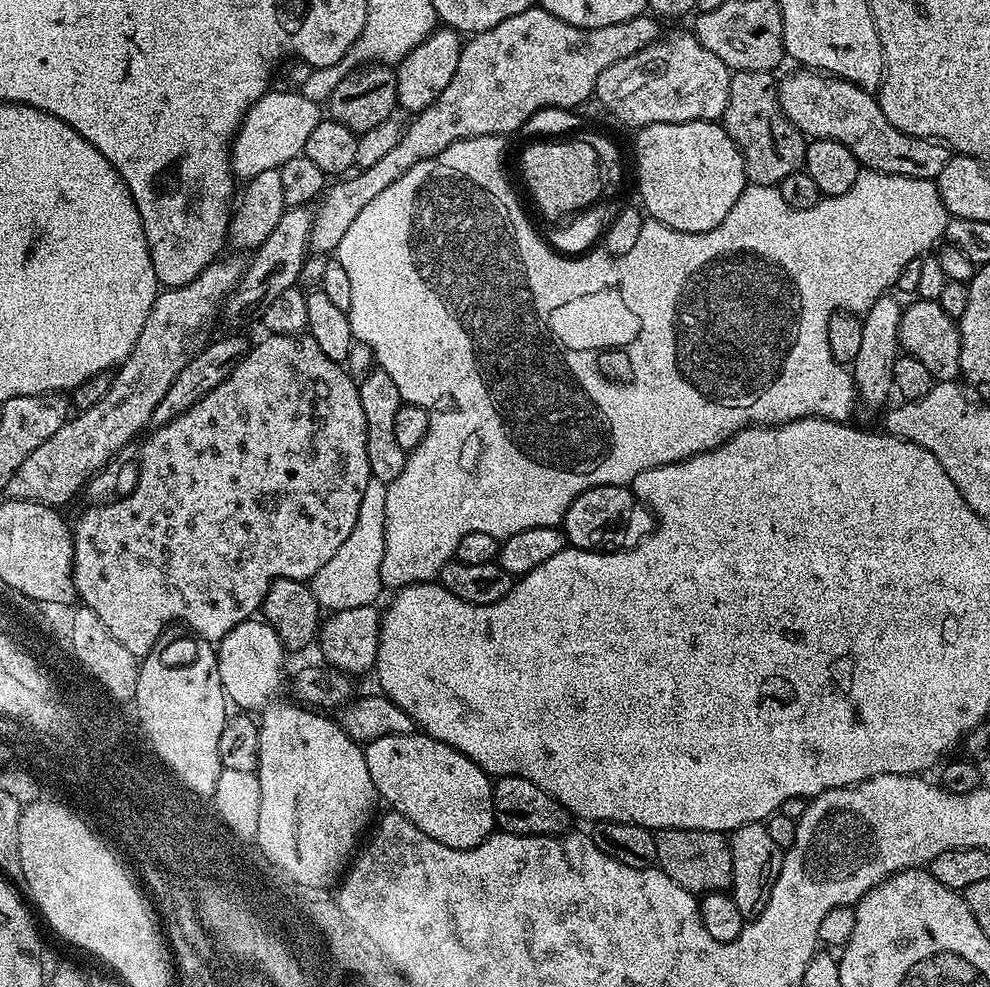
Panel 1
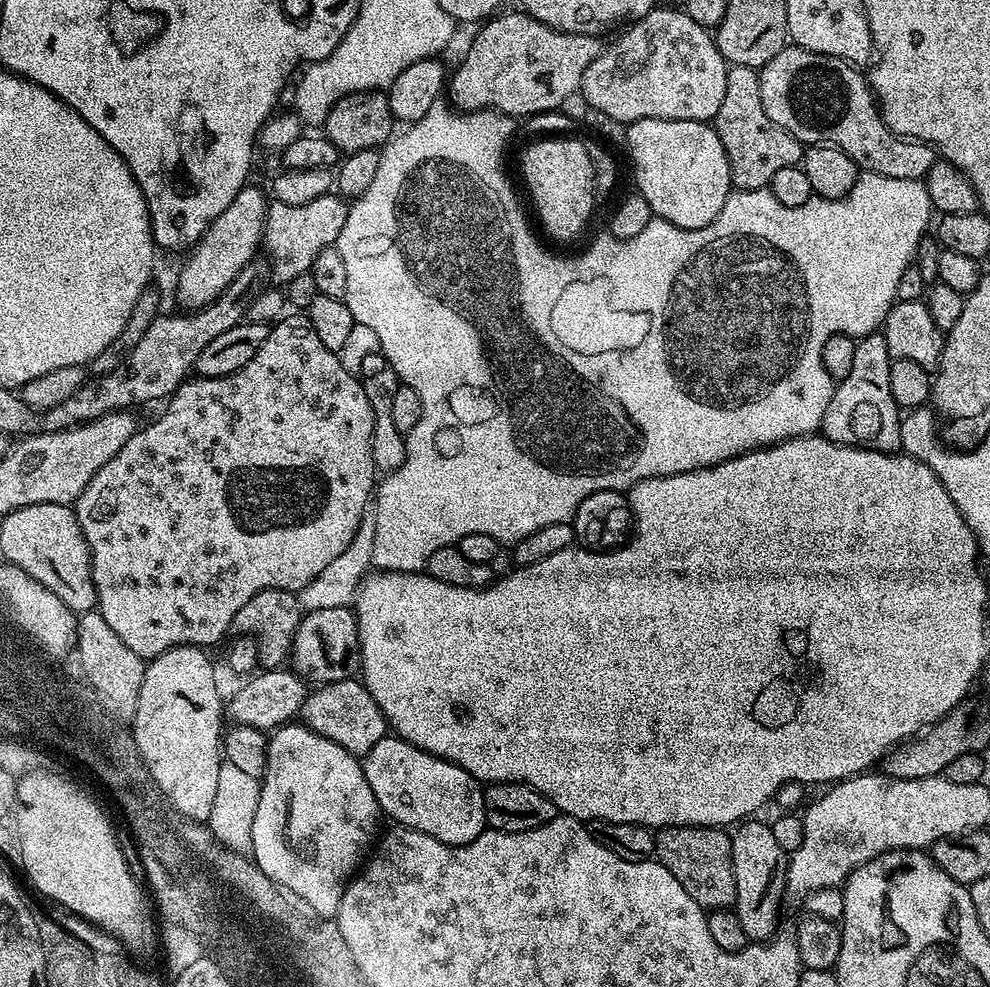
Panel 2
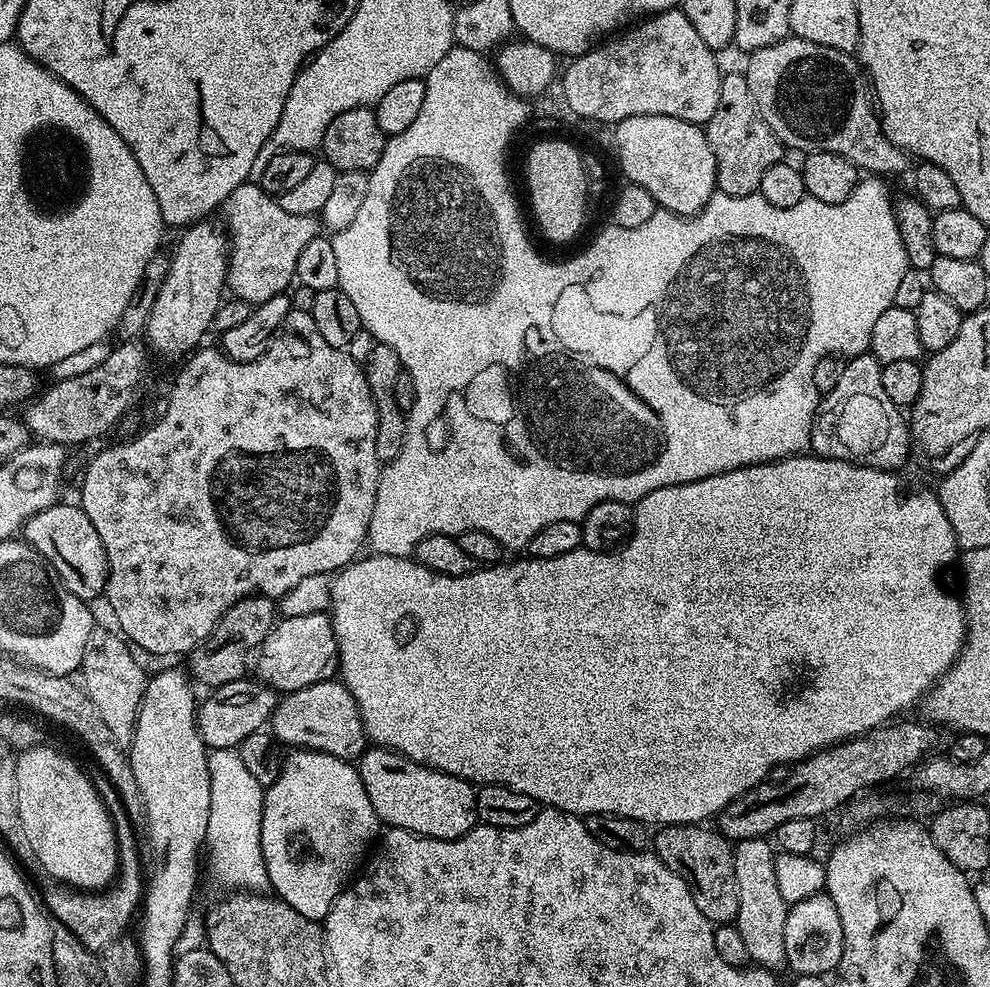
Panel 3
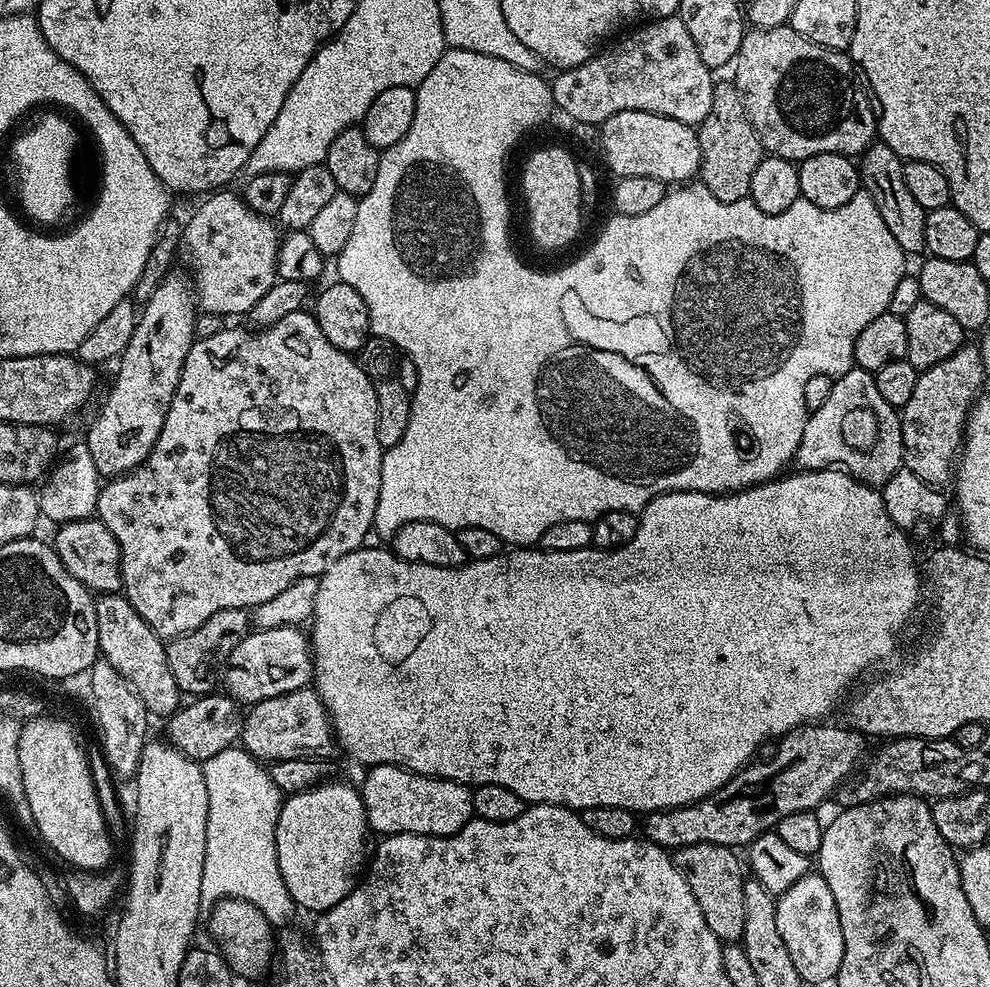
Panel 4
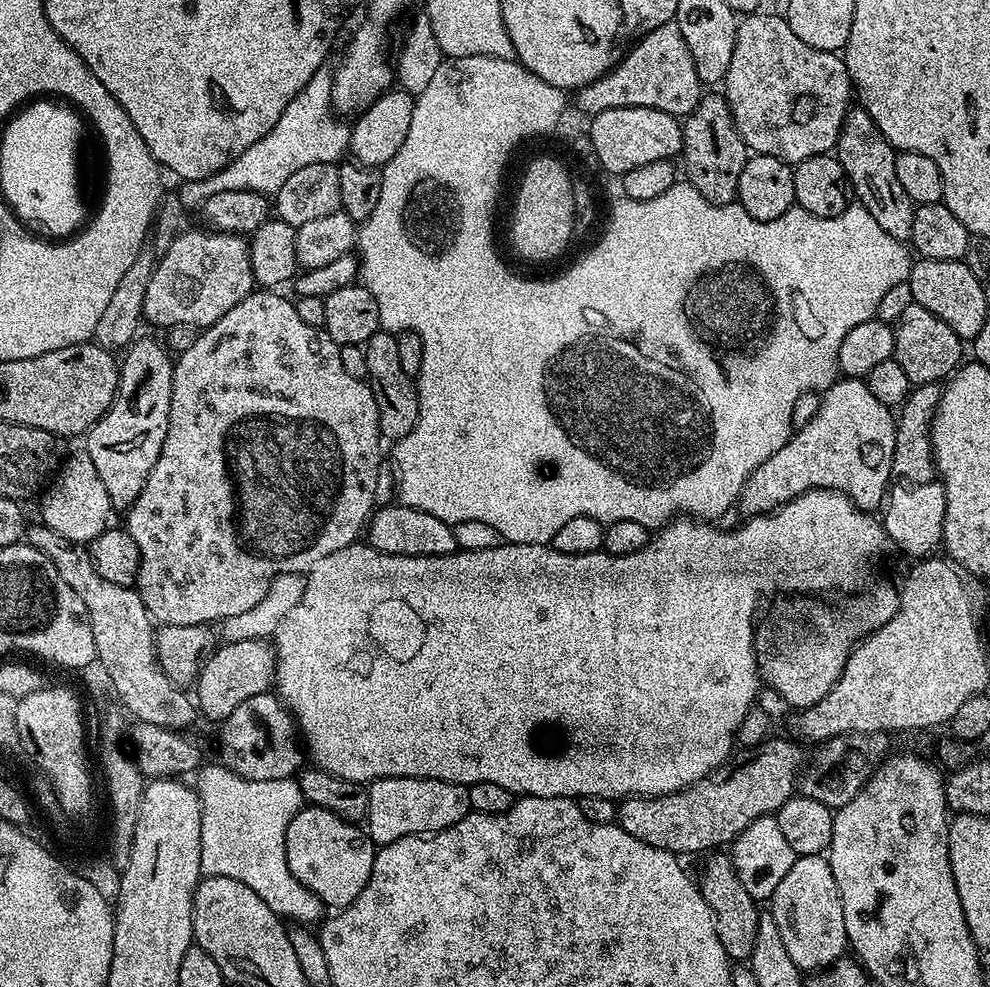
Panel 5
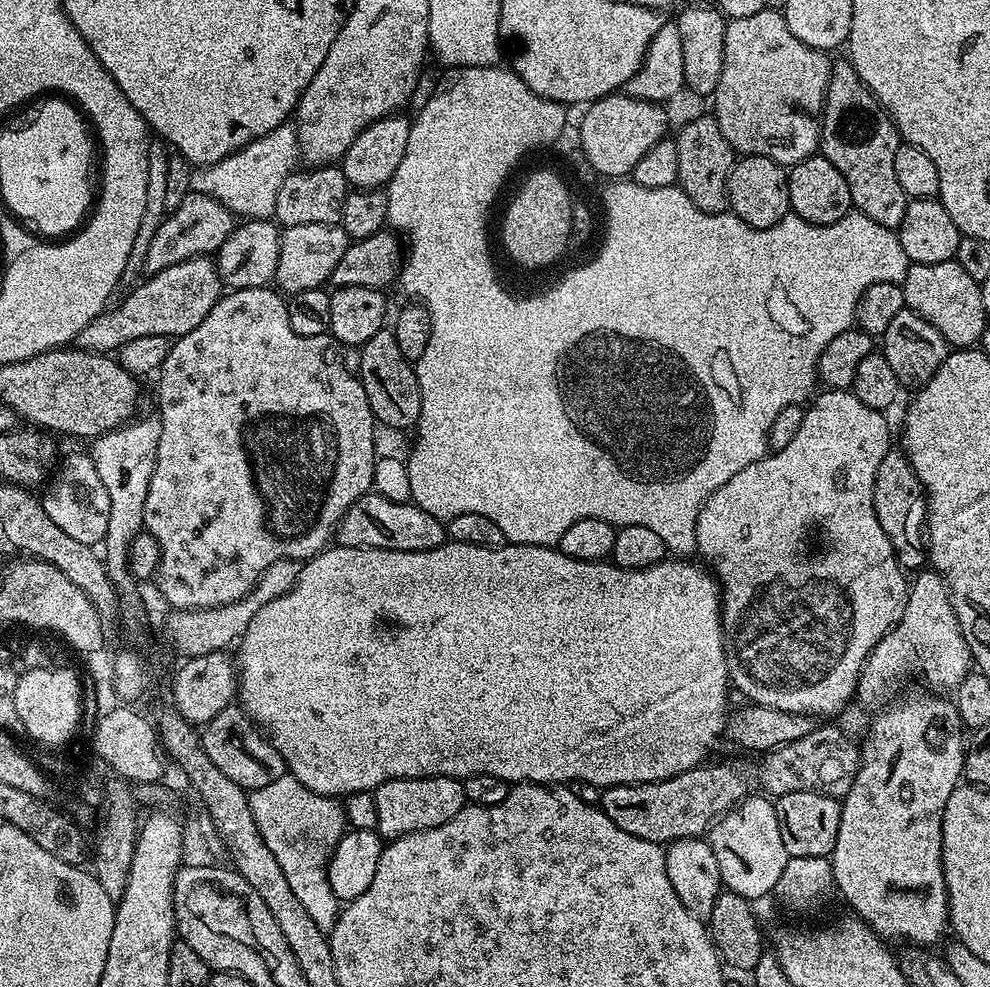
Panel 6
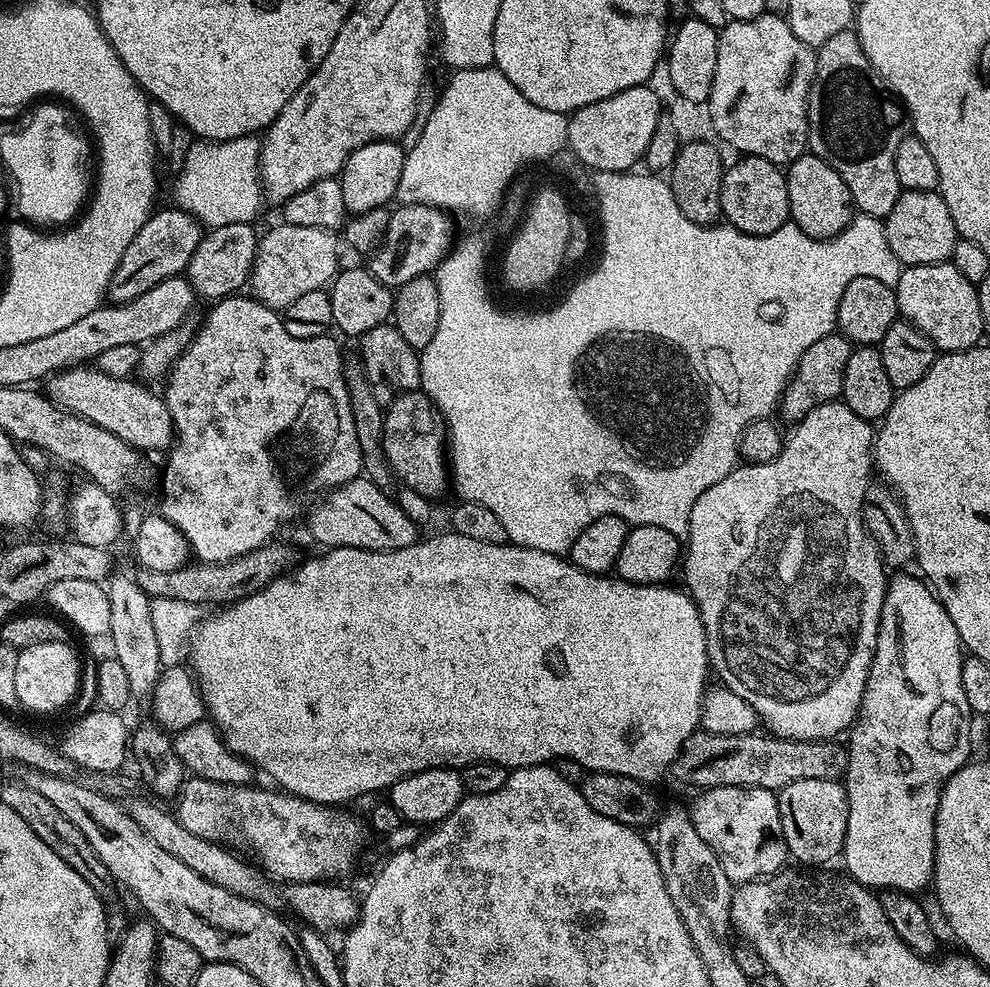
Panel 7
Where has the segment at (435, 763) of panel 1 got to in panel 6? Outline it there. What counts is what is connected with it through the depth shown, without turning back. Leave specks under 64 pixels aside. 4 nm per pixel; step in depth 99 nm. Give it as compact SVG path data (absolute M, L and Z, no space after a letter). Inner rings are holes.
M427 776L417 780L391 780L374 789L378 806L376 831L385 841L397 840L400 836L430 830L450 822L458 810L465 806L464 785L455 776Z

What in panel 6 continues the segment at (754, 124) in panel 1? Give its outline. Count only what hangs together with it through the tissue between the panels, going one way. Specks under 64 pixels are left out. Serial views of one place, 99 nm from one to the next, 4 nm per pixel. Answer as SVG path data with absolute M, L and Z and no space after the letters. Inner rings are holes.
M705 114L675 133L678 148L678 187L703 212L722 212L728 208L728 175L732 173L734 149L718 130L715 115Z

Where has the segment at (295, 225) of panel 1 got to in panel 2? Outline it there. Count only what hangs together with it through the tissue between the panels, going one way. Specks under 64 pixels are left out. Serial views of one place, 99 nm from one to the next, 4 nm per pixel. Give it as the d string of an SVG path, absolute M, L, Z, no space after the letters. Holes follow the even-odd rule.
M253 262L247 268L243 268L238 274L238 278L234 278L234 282L230 282L230 286L226 286L223 294L212 304L195 309L191 314L180 314L184 316L167 316L167 314L164 314L154 322L150 322L146 334L142 334L138 346L134 346L131 356L127 357L123 366L117 368L115 372L105 376L97 376L91 382L84 383L74 394L70 394L70 398L66 398L58 406L43 409L41 416L44 417L41 418L39 427L45 432L57 432L63 428L72 428L76 424L85 424L94 418L105 416L111 412L135 409L135 404L148 404L151 400L167 401L178 385L183 384L189 373L195 369L196 359L198 354L202 354L203 348L208 343L214 342L214 338L220 337L225 330L234 330L234 326L245 323L248 306L252 302L252 297L257 294L261 287L260 279L266 276L265 269L263 272L258 264Z

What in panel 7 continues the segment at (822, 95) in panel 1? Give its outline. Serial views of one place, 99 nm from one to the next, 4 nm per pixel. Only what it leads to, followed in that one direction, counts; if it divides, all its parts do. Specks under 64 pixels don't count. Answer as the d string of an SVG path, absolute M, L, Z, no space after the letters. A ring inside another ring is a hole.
M780 14L733 20L719 29L718 35L718 66L714 66L714 86L706 101L715 135L744 156L766 158L781 166L794 163L808 148L808 91L816 76L813 45L799 40Z

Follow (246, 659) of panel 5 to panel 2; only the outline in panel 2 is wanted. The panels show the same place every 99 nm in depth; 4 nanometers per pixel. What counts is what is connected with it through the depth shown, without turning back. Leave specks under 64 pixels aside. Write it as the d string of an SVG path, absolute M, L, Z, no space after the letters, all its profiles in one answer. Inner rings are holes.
M347 607L304 612L292 640L290 664L305 681L317 685L353 679L360 672L360 635L355 611Z

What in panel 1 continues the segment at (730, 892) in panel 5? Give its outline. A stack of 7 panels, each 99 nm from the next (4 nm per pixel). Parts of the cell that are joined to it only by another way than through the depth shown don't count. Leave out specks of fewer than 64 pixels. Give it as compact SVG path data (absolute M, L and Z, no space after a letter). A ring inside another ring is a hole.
M662 828L655 833L657 856L655 863L678 886L693 894L723 892L731 889L734 862L732 845L723 832L710 830L686 830L685 828Z

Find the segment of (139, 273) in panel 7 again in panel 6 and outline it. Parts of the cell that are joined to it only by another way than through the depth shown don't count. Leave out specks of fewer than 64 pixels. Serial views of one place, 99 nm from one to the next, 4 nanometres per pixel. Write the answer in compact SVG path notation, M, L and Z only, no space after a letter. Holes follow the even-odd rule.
M193 190L186 198L182 198L173 212L165 215L147 250L144 267L147 273L161 272L168 266L177 265L178 262L195 256L207 257L212 254L208 252L218 251L224 243L227 245L233 239L231 236L238 223L237 217L229 205L213 193L212 196L208 192Z

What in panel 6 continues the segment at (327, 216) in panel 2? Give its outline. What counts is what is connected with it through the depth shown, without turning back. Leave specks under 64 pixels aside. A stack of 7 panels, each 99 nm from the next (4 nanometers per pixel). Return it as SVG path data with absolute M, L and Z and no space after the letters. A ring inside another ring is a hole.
M195 256L177 265L166 267L161 272L153 272L145 284L140 284L120 305L109 307L76 335L74 344L85 352L115 353L134 338L147 336L166 336L179 338L185 336L212 307L220 301L222 287L220 276L211 264L211 259Z

